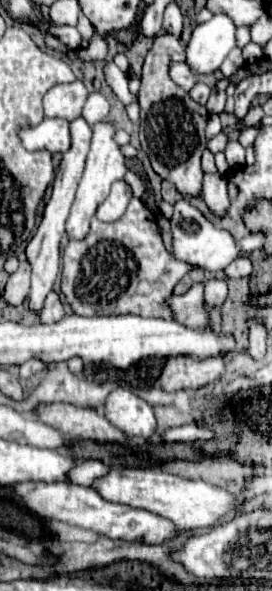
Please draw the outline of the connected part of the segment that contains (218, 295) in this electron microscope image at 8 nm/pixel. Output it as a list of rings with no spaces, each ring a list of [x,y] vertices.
[[[212,279],[206,283],[206,291],[204,291],[204,301],[208,307],[220,307],[226,299],[226,293],[228,293],[228,287],[226,287],[226,281],[220,281],[220,279]]]

